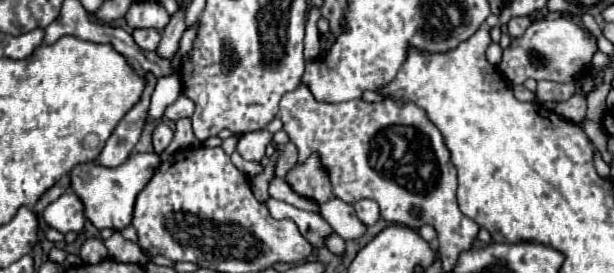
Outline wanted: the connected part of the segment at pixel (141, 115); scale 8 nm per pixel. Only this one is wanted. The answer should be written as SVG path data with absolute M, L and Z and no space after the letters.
M144 71L144 79L146 79L146 85L144 85L140 101L116 125L116 129L110 135L110 139L106 141L106 147L98 155L96 163L106 165L106 167L116 167L132 153L134 145L138 143L140 133L142 133L144 125L146 125L148 101L150 101L150 95L152 95L152 85L156 85L156 77L150 71Z

